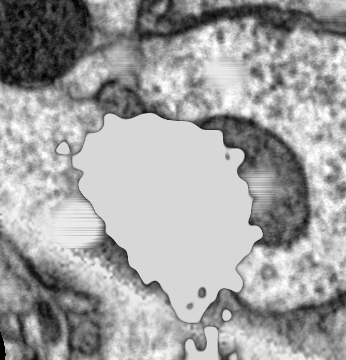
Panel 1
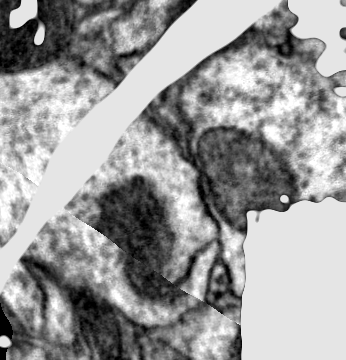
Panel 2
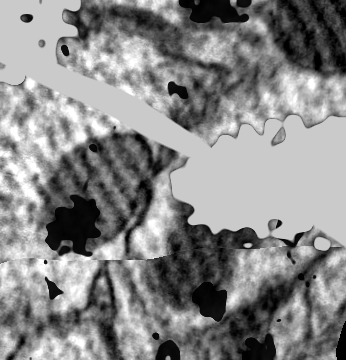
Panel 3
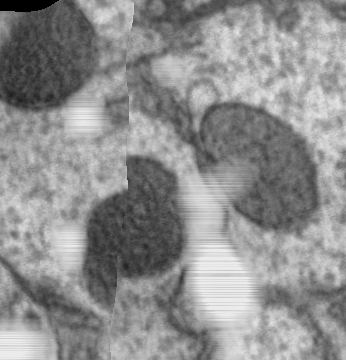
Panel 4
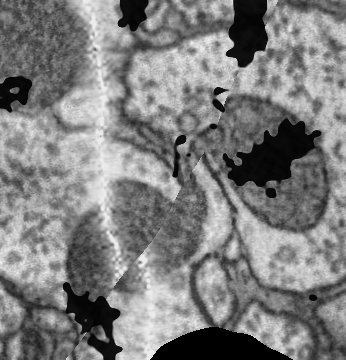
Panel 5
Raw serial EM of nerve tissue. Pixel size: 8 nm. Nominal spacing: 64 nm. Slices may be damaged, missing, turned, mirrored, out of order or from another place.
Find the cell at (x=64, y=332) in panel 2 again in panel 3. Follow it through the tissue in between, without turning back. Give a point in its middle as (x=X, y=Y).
(x=289, y=322)

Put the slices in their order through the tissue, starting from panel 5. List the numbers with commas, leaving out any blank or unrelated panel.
5, 1, 4, 3, 2

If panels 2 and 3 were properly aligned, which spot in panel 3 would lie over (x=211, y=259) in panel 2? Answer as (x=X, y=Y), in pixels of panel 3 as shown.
(x=110, y=270)

